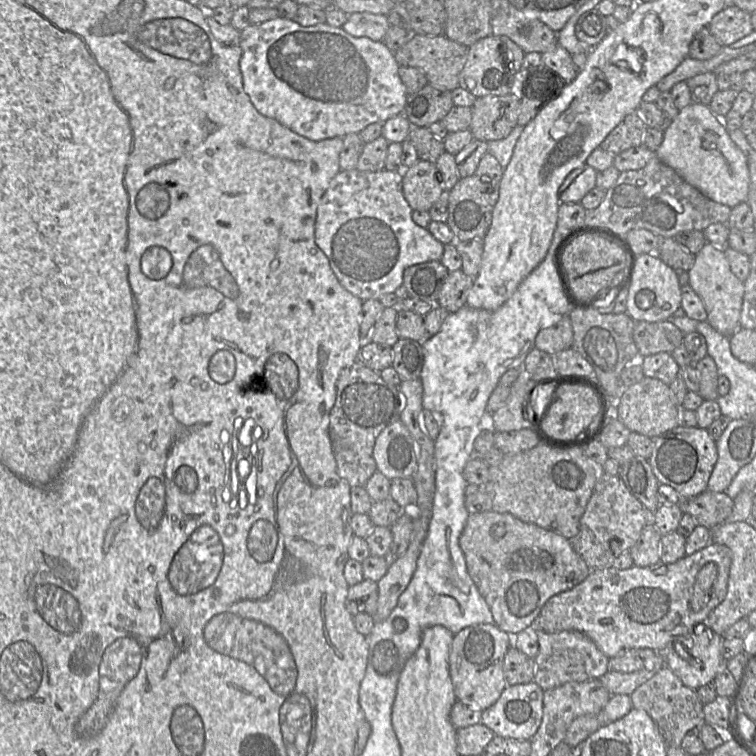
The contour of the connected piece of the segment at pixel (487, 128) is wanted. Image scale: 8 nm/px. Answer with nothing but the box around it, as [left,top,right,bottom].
[469,94,521,142]

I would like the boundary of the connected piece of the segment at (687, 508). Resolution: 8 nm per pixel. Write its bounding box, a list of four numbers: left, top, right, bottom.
[679,490,734,530]

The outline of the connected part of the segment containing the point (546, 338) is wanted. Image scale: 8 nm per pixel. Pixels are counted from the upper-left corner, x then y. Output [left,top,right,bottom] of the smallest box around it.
[535,316,573,356]

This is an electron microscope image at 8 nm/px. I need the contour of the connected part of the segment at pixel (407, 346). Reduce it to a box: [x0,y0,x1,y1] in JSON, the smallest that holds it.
[392,339,424,381]

